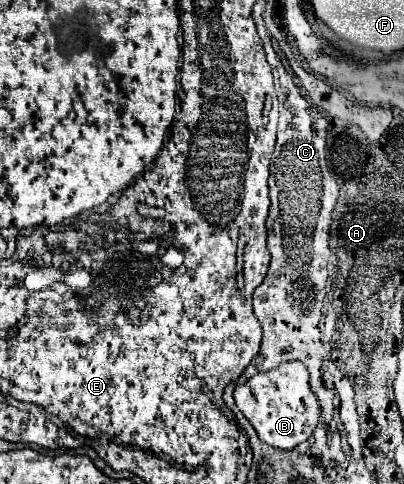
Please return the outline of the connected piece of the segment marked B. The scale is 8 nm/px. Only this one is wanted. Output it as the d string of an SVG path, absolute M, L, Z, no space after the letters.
M300 361L282 363L268 373L254 375L244 385L234 389L234 401L256 429L260 441L278 449L294 449L298 443L306 441L320 417L318 401L308 385L308 371Z

